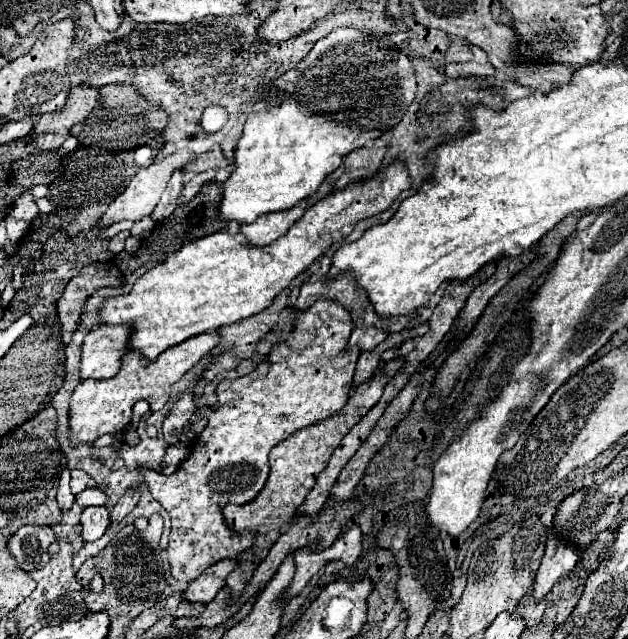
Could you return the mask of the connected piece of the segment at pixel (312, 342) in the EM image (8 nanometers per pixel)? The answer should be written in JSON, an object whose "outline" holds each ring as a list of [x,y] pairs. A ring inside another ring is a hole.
{"outline":[[[331,299],[315,301],[307,311],[297,313],[289,337],[285,341],[275,343],[271,347],[271,353],[267,355],[267,357],[277,357],[277,361],[265,359],[257,363],[249,375],[219,381],[217,407],[201,405],[195,409],[195,413],[207,417],[207,425],[197,435],[197,439],[189,443],[189,457],[181,461],[177,471],[173,475],[163,475],[155,471],[143,473],[143,483],[171,517],[167,557],[171,565],[171,575],[177,581],[191,583],[207,567],[215,565],[221,559],[235,559],[241,553],[241,549],[251,547],[253,533],[243,533],[243,547],[241,547],[241,535],[227,529],[221,509],[227,503],[243,505],[251,501],[259,493],[259,489],[263,489],[269,473],[267,453],[271,451],[273,445],[279,445],[299,429],[311,427],[317,421],[331,417],[347,403],[351,391],[351,379],[355,373],[355,363],[359,357],[359,347],[345,351],[351,331],[353,331],[353,323],[349,311]]]}

